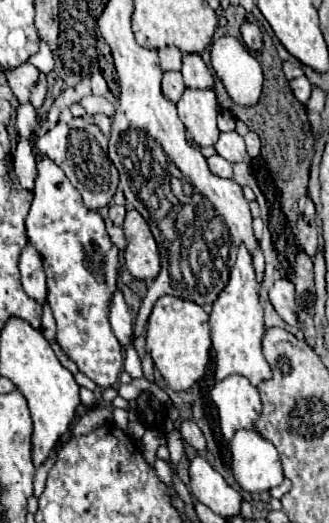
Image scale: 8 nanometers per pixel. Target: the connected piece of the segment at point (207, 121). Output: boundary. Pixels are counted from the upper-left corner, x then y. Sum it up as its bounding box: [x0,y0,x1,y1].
[177,89,219,147]

